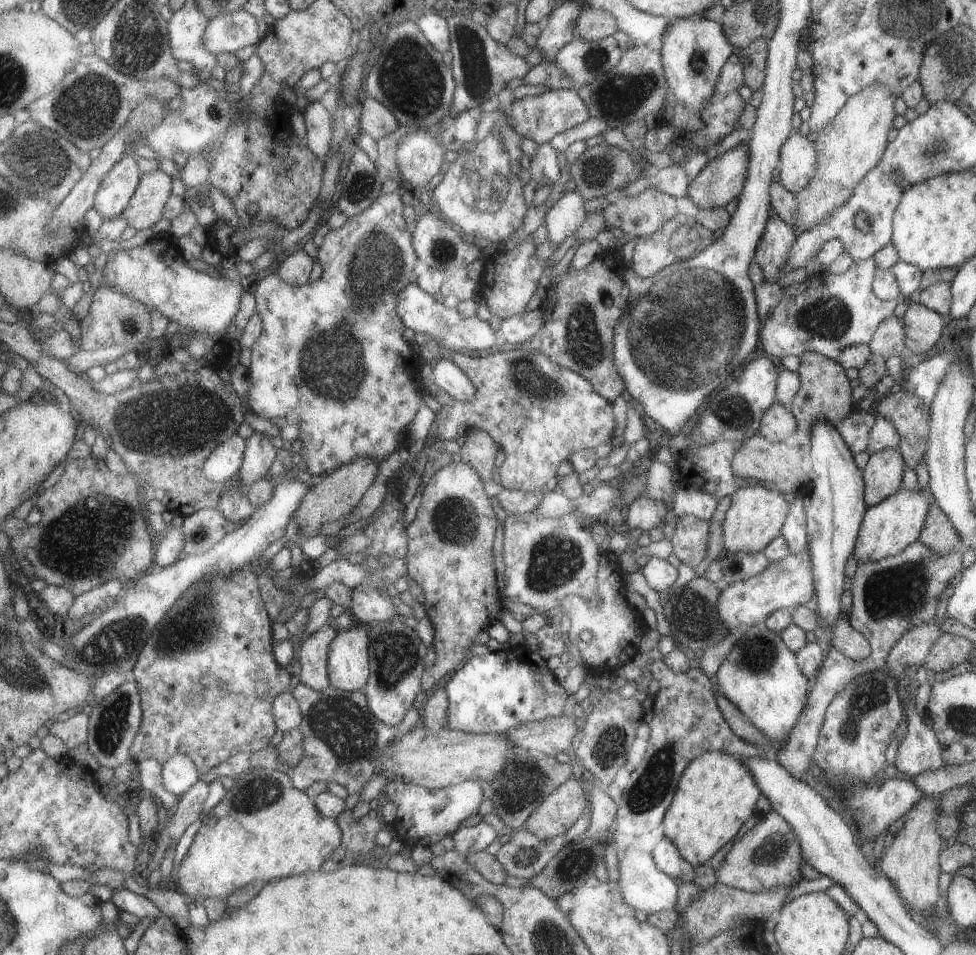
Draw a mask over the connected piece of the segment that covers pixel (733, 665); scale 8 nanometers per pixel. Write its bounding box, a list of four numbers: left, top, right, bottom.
[715,624,811,750]

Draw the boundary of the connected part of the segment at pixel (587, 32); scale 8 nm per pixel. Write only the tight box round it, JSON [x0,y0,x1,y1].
[575,10,619,42]

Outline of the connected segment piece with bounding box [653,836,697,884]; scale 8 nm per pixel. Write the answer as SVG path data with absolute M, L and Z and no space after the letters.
M663 836L661 842L653 850L653 856L655 856L659 870L667 872L673 878L683 878L685 882L695 884L695 874L697 874L695 866L681 856L681 850L677 848L677 844L671 838Z

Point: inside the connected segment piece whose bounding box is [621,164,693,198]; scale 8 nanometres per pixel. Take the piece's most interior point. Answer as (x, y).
(674, 180)

